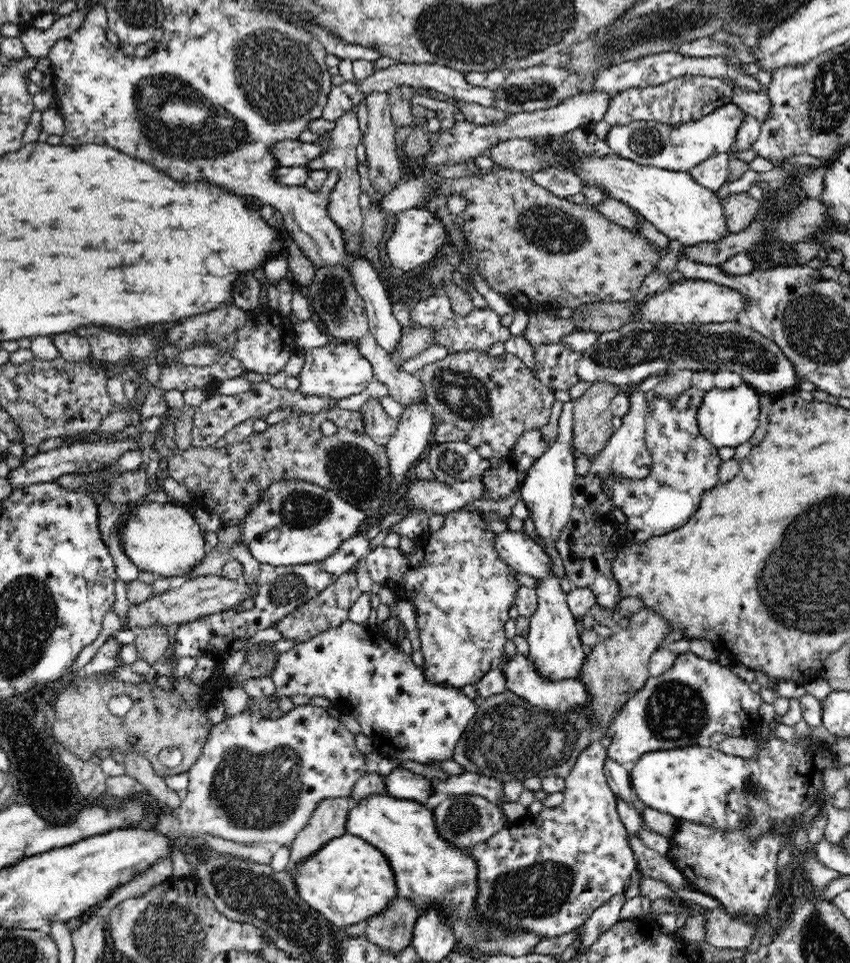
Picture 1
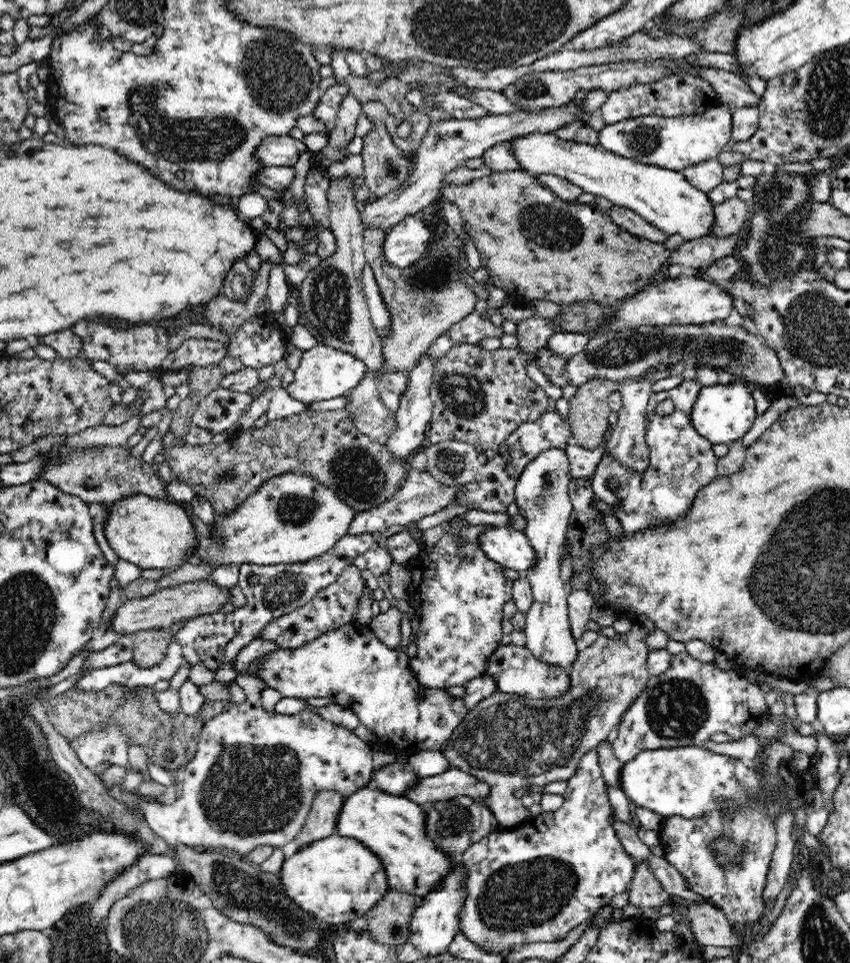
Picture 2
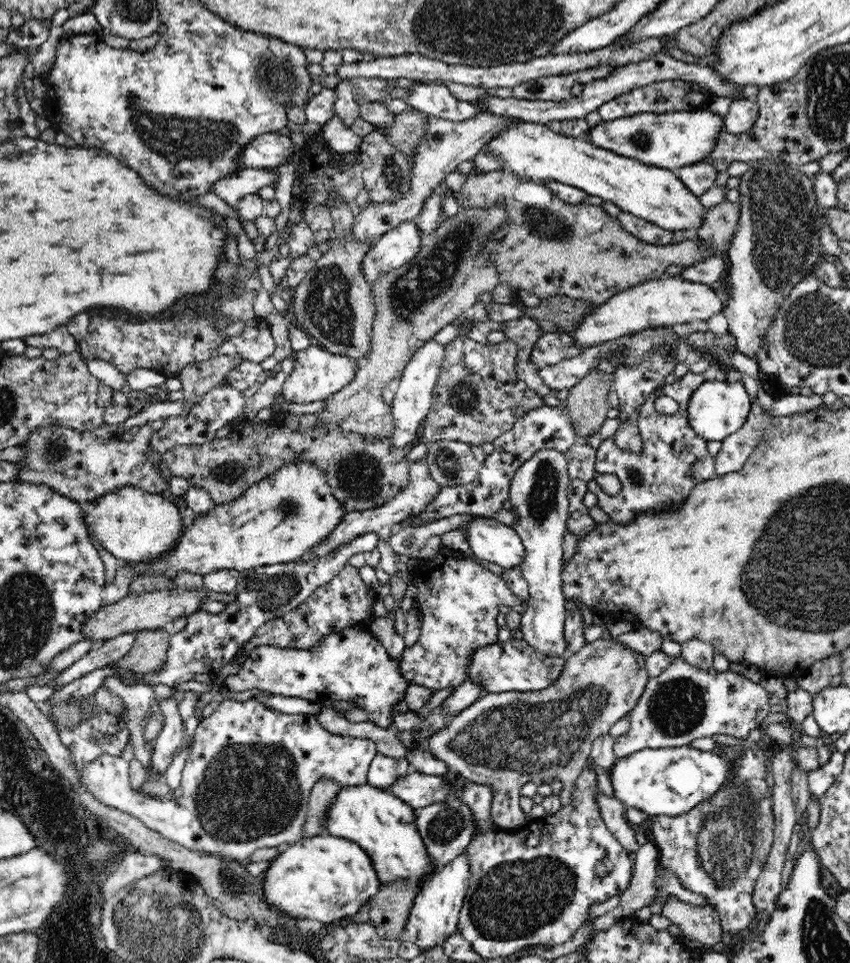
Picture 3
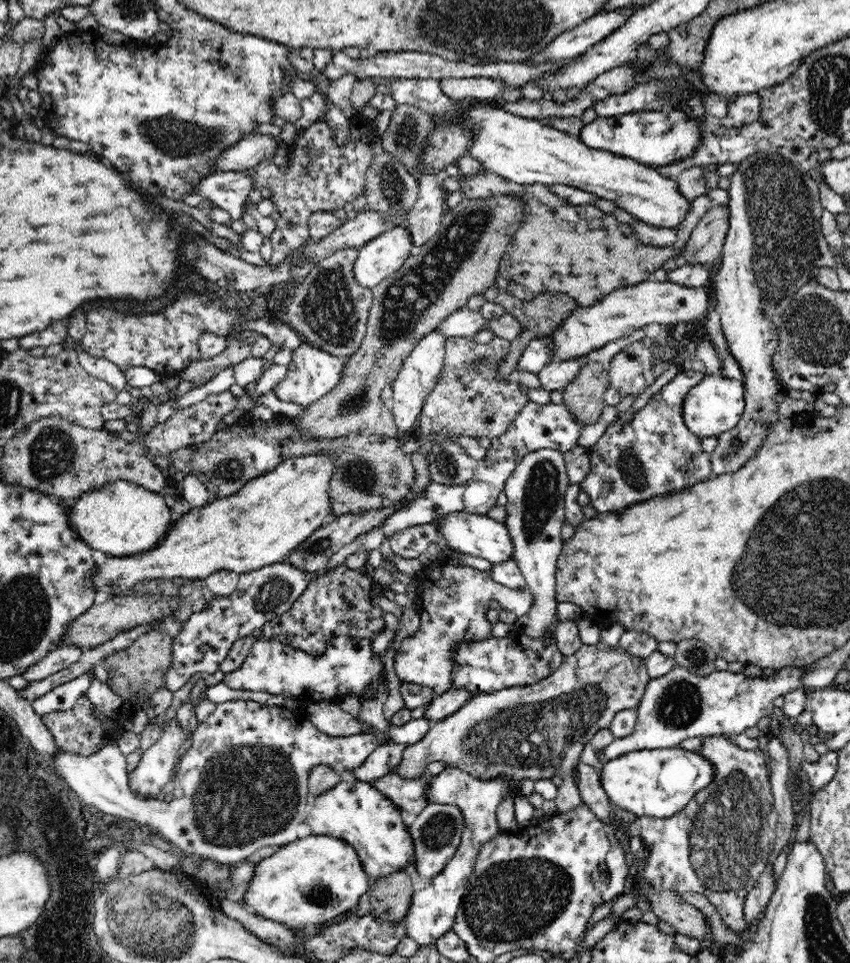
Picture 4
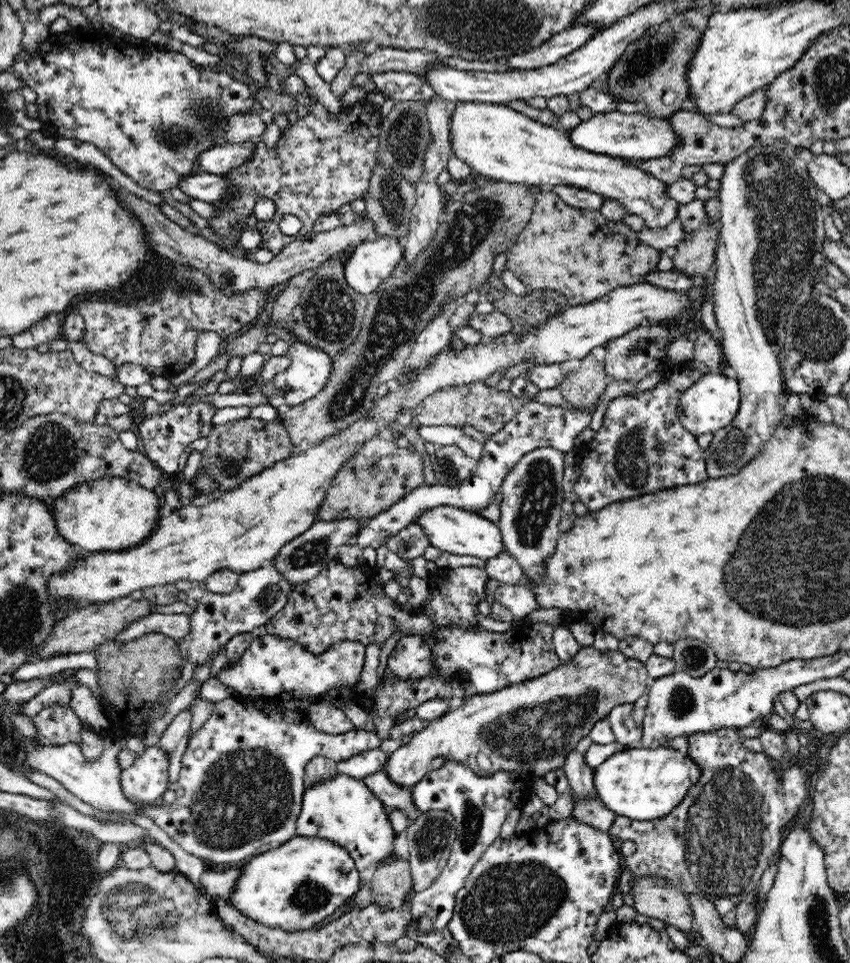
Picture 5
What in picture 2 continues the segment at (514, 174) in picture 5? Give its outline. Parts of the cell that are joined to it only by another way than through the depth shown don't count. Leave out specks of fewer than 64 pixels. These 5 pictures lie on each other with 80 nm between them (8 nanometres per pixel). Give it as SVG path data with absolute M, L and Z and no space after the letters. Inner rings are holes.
M536 131L512 138L509 144L519 168L532 176L556 173L558 176L568 177L583 192L604 196L612 204L636 212L668 236L680 234L687 242L692 242L713 234L716 205L711 204L704 190L694 188L681 171L642 164L637 160L618 156L600 145L562 140L554 133Z

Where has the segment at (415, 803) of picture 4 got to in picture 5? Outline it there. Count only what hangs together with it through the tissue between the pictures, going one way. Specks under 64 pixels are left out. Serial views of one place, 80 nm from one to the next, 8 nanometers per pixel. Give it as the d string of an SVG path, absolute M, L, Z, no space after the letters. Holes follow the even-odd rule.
M374 772L372 776L364 778L366 787L374 792L378 800L382 801L386 806L392 806L395 809L402 810L409 816L410 819L416 820L418 818L418 809L412 803L412 792L414 787L406 789L396 785L390 777L384 772Z

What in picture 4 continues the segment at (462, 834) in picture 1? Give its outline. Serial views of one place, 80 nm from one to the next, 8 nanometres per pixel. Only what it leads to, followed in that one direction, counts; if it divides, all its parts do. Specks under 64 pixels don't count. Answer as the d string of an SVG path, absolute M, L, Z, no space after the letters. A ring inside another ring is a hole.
M429 804L424 811L416 815L414 824L410 827L416 847L416 872L422 878L436 876L450 862L456 850L462 844L462 832L465 831L465 816L463 810L456 805Z

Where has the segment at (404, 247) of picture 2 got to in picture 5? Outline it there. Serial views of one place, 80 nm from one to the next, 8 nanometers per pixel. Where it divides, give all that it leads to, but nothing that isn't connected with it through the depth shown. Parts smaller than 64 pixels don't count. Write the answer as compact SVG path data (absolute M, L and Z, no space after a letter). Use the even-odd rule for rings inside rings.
M394 236L362 241L352 248L345 262L346 282L354 291L369 296L382 280L389 280L403 260L403 252Z

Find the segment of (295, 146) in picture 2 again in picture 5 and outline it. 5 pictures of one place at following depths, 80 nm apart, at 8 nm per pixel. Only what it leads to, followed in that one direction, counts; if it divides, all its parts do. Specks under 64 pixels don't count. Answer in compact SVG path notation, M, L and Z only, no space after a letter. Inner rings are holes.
M255 141L226 143L202 151L197 163L201 165L200 172L225 175L231 168L243 165L249 161L253 153Z

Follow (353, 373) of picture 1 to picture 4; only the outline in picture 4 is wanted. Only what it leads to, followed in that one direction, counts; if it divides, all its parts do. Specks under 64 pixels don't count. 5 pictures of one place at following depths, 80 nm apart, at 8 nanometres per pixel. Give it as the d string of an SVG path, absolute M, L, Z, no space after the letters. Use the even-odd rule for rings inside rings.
M305 342L292 352L292 362L287 370L287 375L278 383L273 392L284 402L294 402L294 404L302 404L307 407L340 384L344 378L346 366L346 358L332 356L332 354L313 348L311 344Z

